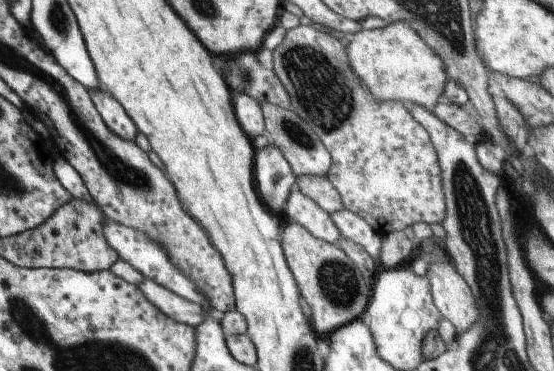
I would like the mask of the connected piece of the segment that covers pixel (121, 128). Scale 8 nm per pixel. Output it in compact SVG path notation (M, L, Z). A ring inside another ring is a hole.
M92 90L92 101L113 132L127 140L136 139L139 129L124 106L106 90Z

